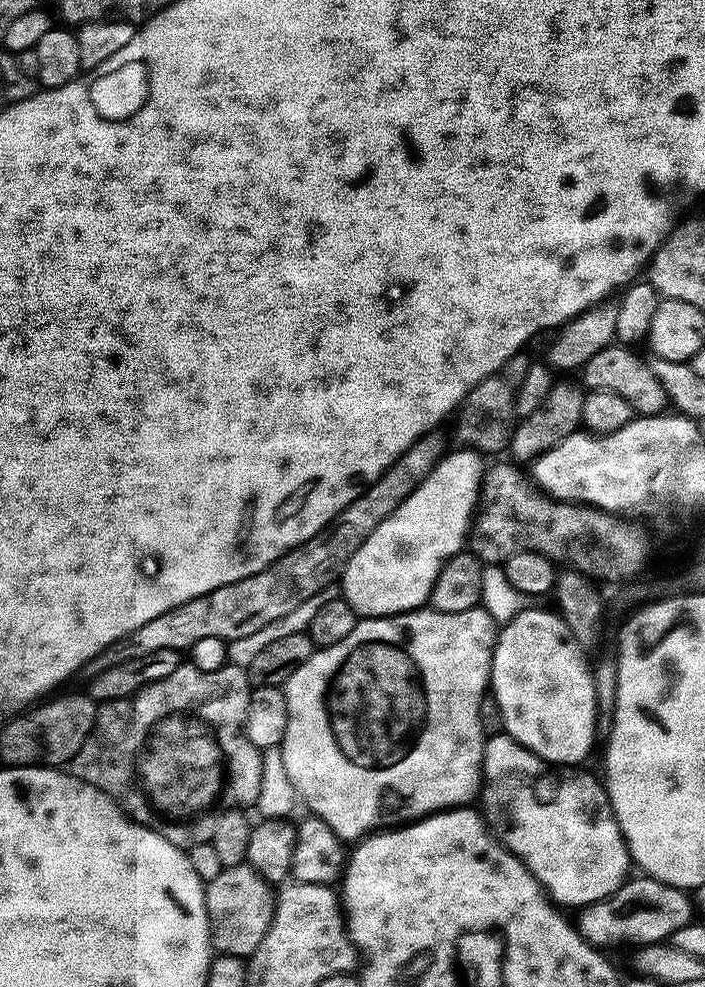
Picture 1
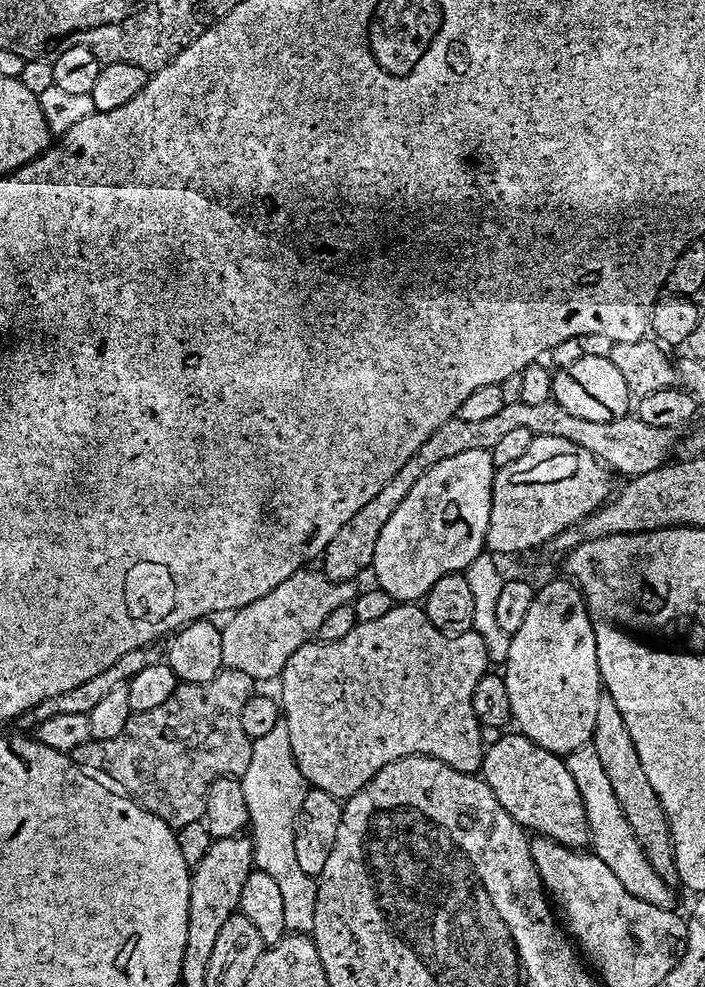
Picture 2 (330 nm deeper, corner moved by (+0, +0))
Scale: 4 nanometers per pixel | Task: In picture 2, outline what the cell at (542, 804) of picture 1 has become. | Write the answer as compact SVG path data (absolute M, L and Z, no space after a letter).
M508 734L497 735L500 737L489 748L487 745L482 756L482 778L490 786L490 790L494 790L494 798L498 798L498 802L514 818L514 822L518 822L520 827L529 833L553 840L567 848L583 849L587 839L587 824L580 795L574 786L574 780L570 778L570 770L566 770L563 759L552 752L542 750L542 746L538 746L530 738L519 734L504 735Z

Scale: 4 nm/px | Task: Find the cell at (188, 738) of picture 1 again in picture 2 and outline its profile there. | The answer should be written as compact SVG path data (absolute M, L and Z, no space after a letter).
M224 668L214 678L210 678L210 682L198 682L197 684L177 683L174 694L170 694L170 698L166 698L166 702L162 702L162 706L154 706L154 710L146 710L145 712L133 712L128 718L126 726L122 726L122 730L115 738L106 738L105 740L89 738L85 744L78 746L71 752L70 759L73 764L78 766L78 770L82 770L82 774L86 774L86 778L94 778L94 782L98 782L98 786L106 786L106 790L110 790L110 794L118 794L135 800L147 812L162 818L162 822L166 822L169 828L178 830L187 824L195 824L204 815L204 798L208 794L209 786L223 776L242 778L246 774L246 766L250 766L252 741L248 739L248 735L242 730L240 714L242 706L246 706L246 702L253 694L254 681L246 674L242 674L242 670L230 670L229 668Z

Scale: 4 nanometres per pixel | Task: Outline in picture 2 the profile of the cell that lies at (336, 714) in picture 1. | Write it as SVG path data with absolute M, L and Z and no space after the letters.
M416 602L397 603L375 622L357 622L354 630L350 630L346 638L338 638L338 642L309 642L302 645L298 650L294 650L294 654L290 654L286 666L278 677L278 685L280 684L278 703L282 709L282 722L286 730L290 730L290 750L298 770L311 787L324 790L326 794L341 802L362 790L362 786L366 786L366 782L370 782L370 778L374 778L374 774L378 774L382 766L407 756L429 756L458 772L479 773L482 768L482 744L480 748L482 729L474 718L472 695L474 686L478 686L478 678L482 678L489 668L486 643L476 632L470 631L457 636L442 634L434 630L430 618L426 618L423 607Z

